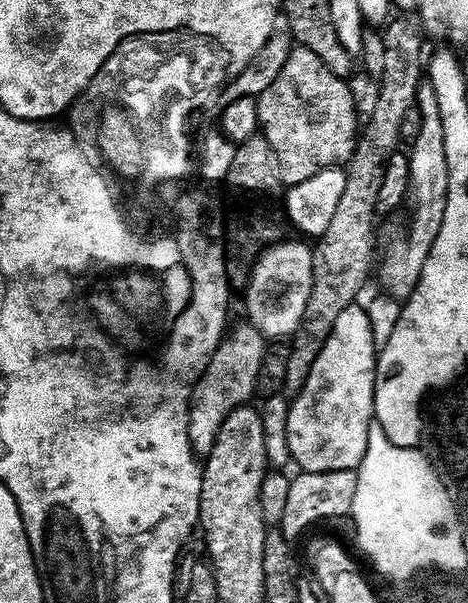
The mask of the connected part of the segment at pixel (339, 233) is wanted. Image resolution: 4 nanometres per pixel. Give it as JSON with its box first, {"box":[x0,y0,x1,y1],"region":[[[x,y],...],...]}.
{"box":[284,17,424,396],"region":[[[391,17],[381,31],[384,40],[384,72],[382,77],[377,79],[379,100],[376,101],[376,108],[373,109],[370,117],[365,119],[364,125],[361,127],[350,161],[345,163],[344,196],[340,196],[340,201],[336,204],[336,213],[332,215],[332,221],[328,223],[328,228],[324,228],[324,232],[312,246],[314,251],[312,256],[312,288],[308,296],[308,304],[304,308],[304,316],[289,343],[290,355],[287,360],[284,390],[290,396],[302,391],[302,386],[306,383],[306,377],[320,352],[320,348],[324,348],[324,344],[332,332],[332,324],[336,324],[336,320],[340,316],[340,312],[344,312],[344,308],[355,305],[357,298],[354,297],[361,292],[366,277],[369,274],[371,277],[372,267],[376,262],[376,254],[374,258],[374,218],[376,219],[376,200],[380,196],[380,184],[384,181],[384,168],[390,157],[399,149],[400,124],[404,124],[405,114],[415,109],[418,100],[418,87],[424,80],[424,54],[422,58],[424,34],[419,23],[413,17],[411,18]]]}

